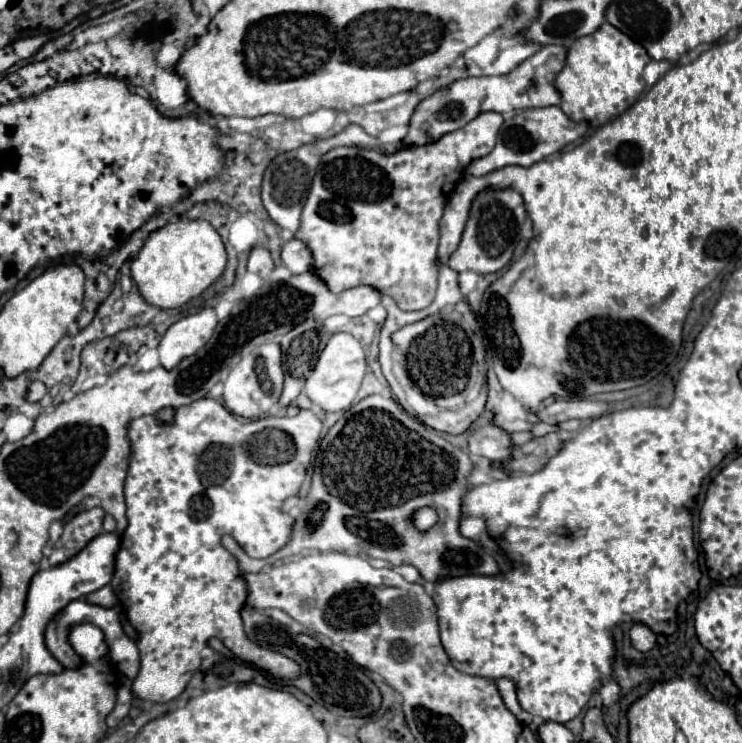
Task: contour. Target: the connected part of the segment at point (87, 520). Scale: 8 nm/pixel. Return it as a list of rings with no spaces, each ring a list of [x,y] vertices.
[[[91,508],[85,512],[79,512],[65,524],[65,532],[61,534],[61,542],[53,548],[49,562],[51,566],[57,566],[71,558],[73,552],[79,552],[83,546],[87,546],[89,540],[99,536],[103,532],[103,508]]]

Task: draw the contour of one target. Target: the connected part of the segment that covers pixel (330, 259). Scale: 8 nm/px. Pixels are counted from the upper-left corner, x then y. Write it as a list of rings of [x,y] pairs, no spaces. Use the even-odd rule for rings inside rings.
[[[483,112],[481,116],[477,116],[477,120],[471,120],[465,128],[459,128],[457,132],[451,132],[451,134],[445,134],[441,136],[441,140],[433,142],[433,144],[425,144],[425,146],[409,146],[409,148],[401,148],[393,154],[381,154],[381,152],[375,152],[375,150],[363,150],[363,148],[333,148],[329,150],[327,154],[323,154],[321,158],[321,164],[317,168],[317,174],[313,178],[313,186],[309,190],[309,196],[303,204],[303,212],[301,212],[301,226],[299,230],[295,232],[295,238],[301,240],[313,254],[313,260],[315,260],[315,272],[317,276],[327,284],[327,288],[331,292],[343,292],[343,290],[349,290],[349,288],[355,288],[355,286],[361,286],[361,284],[367,284],[367,286],[373,286],[375,290],[379,290],[381,294],[387,294],[391,296],[397,306],[401,310],[421,310],[421,308],[427,308],[433,298],[435,298],[435,290],[437,290],[437,270],[439,270],[439,262],[437,262],[437,244],[439,244],[439,220],[441,220],[441,214],[443,214],[443,208],[445,208],[445,202],[451,194],[451,190],[455,188],[457,180],[463,176],[463,170],[467,168],[467,164],[473,160],[473,158],[481,158],[481,156],[487,156],[491,150],[493,150],[493,144],[497,140],[497,132],[503,124],[503,116],[497,114],[497,112]],[[461,130],[473,130],[471,134],[461,134]],[[447,142],[455,144],[455,152],[449,148],[447,150]]]

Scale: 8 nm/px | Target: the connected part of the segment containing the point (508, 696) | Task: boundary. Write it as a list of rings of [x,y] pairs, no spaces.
[[[499,678],[495,684],[497,684],[499,692],[501,692],[501,698],[505,700],[505,706],[513,712],[513,716],[515,716],[519,722],[529,724],[533,716],[527,714],[527,712],[523,712],[523,708],[519,706],[519,702],[517,702],[517,694],[515,694],[515,682],[511,682],[509,678]]]

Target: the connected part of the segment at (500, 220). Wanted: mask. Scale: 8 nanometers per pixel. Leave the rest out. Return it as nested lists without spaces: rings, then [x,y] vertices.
[[[513,188],[481,190],[471,204],[459,248],[449,258],[449,268],[453,268],[455,272],[471,270],[477,274],[491,274],[491,272],[499,272],[501,268],[505,268],[519,242],[519,228],[525,216],[527,212],[523,206],[523,198]]]

